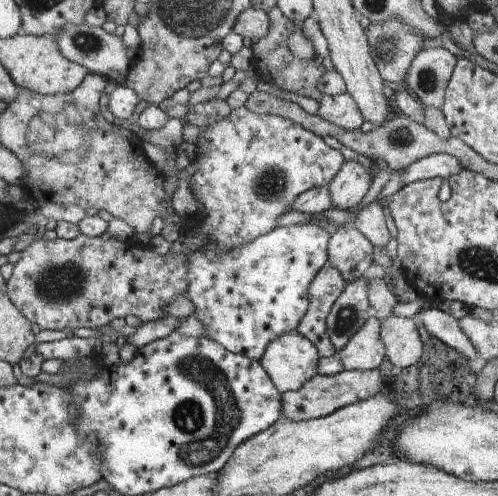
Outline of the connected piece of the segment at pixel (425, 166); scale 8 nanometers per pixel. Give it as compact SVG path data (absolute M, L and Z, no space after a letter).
M434 153L412 162L410 166L402 169L401 186L431 179L432 177L449 178L454 174L460 174L463 170L455 155L446 153Z

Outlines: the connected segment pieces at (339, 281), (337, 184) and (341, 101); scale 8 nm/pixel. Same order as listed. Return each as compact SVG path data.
M328 259L308 286L310 306L296 327L296 331L316 346L321 357L338 354L336 346L332 344L332 340L326 332L326 317L336 299L344 292L346 285L340 271L334 266L330 266L330 259Z
M348 160L330 181L329 190L336 208L350 208L358 204L370 188L370 174L358 161Z
M348 92L339 95L324 95L319 100L318 116L342 126L346 130L358 130L362 126L362 111L359 104Z

